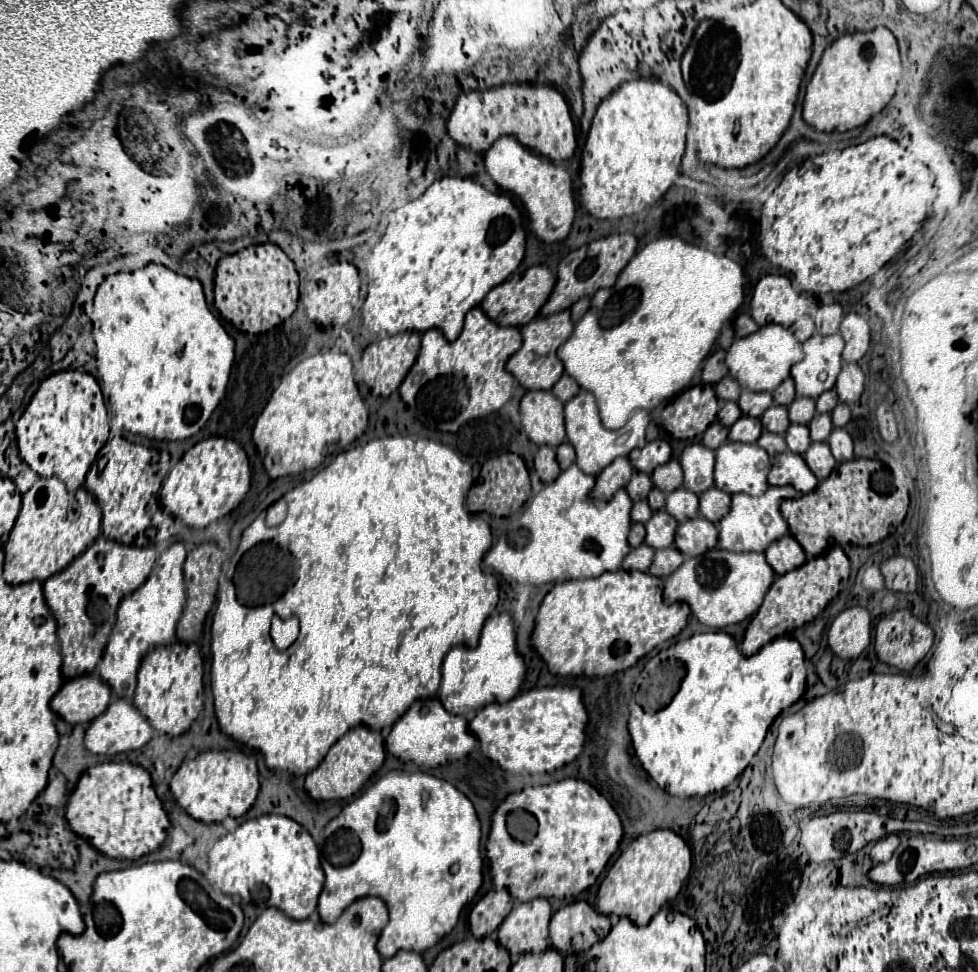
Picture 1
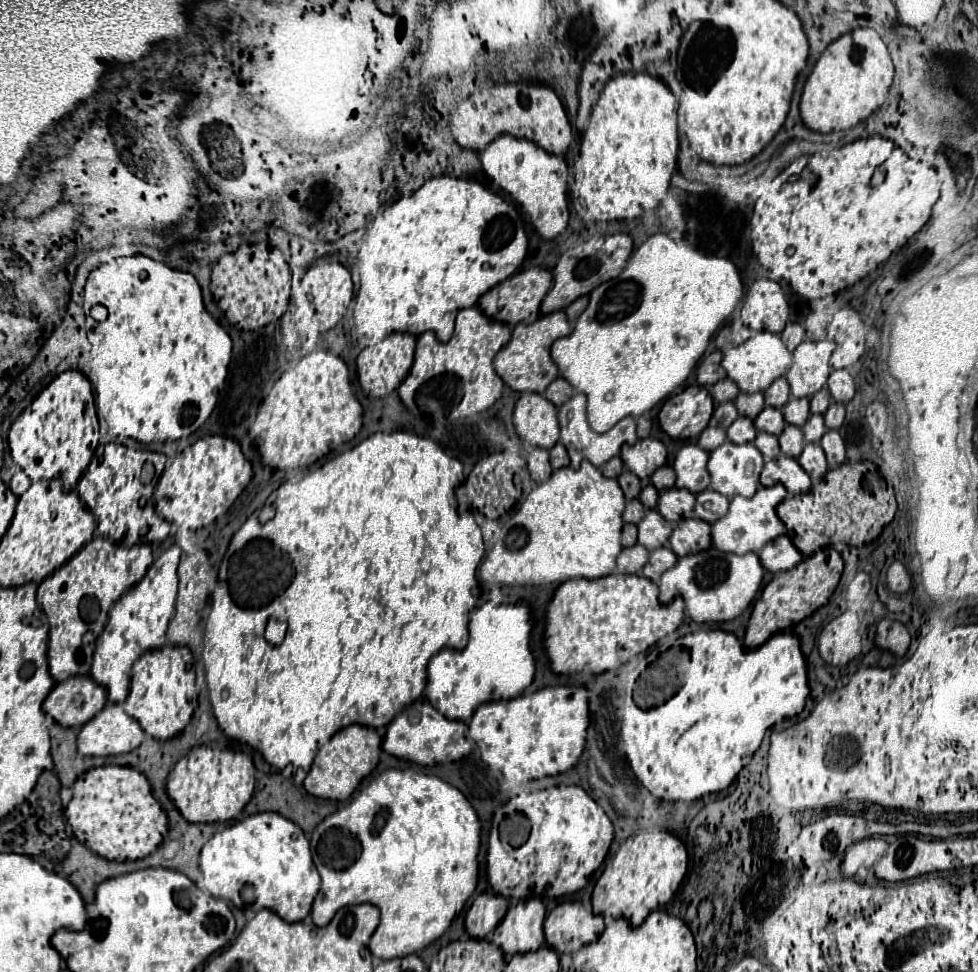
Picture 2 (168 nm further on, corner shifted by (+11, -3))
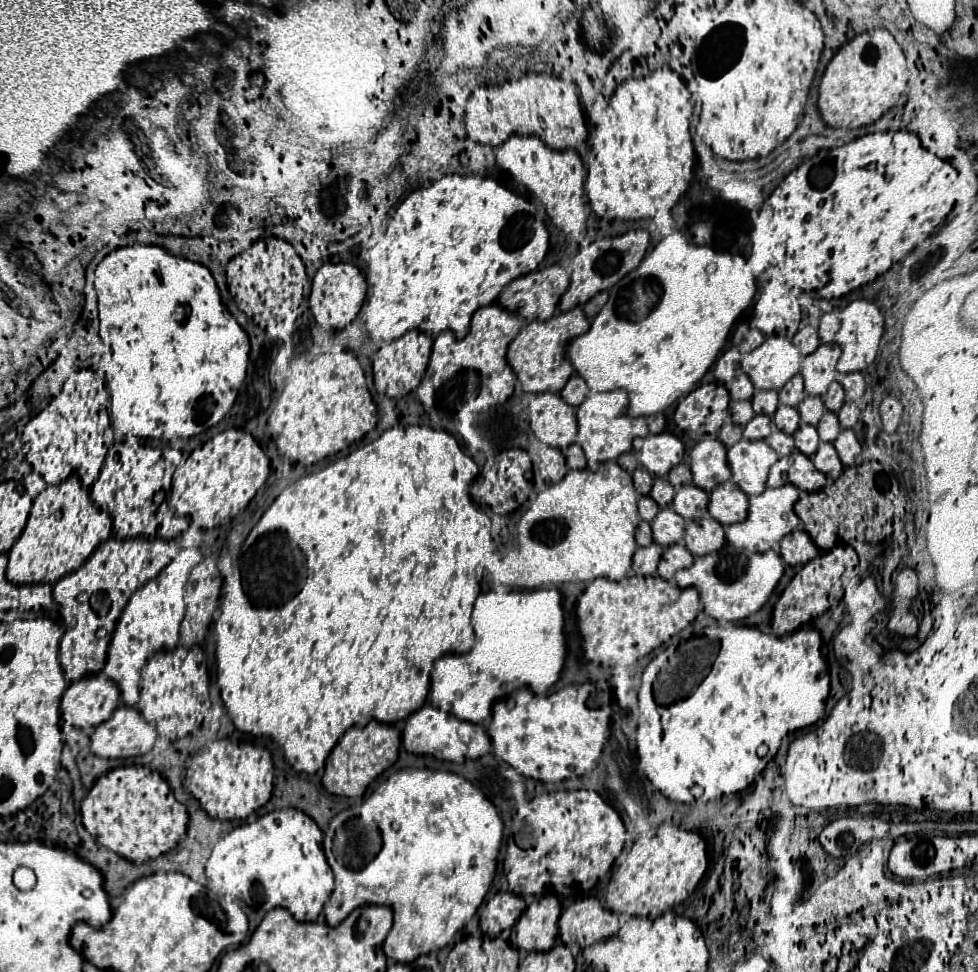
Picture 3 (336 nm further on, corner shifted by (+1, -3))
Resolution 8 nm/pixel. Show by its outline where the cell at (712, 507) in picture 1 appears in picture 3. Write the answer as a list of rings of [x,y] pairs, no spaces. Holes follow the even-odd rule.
[[[726,482],[710,492],[708,512],[724,526],[742,522],[742,518],[746,518],[746,506],[748,506],[748,496],[732,482]]]

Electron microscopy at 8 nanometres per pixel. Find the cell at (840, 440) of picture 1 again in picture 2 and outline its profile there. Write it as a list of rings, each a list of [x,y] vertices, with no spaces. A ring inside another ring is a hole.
[[[828,430],[828,432],[824,434],[824,438],[820,440],[820,446],[824,448],[830,466],[840,466],[840,464],[844,462],[844,458],[846,458],[846,448],[844,448],[844,440],[842,440],[842,436],[838,434],[838,430]]]

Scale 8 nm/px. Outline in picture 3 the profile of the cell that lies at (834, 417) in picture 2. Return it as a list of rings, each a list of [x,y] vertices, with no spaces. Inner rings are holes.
[[[846,400],[846,402],[844,402],[844,406],[842,406],[840,410],[838,410],[838,420],[840,420],[840,428],[852,428],[852,426],[856,424],[856,420],[858,420],[858,414],[860,414],[858,406],[856,406],[854,402]]]

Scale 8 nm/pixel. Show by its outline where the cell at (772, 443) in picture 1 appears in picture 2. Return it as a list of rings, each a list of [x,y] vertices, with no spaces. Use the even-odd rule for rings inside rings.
[[[760,432],[760,434],[756,436],[756,440],[754,440],[754,446],[764,454],[766,460],[780,454],[778,436],[774,436],[774,434],[764,434],[764,432]]]

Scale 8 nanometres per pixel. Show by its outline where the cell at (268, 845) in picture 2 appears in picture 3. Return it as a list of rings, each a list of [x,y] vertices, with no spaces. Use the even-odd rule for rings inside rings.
[[[294,808],[274,810],[226,834],[212,848],[206,862],[206,876],[218,892],[244,900],[260,914],[280,906],[298,922],[314,922],[334,886],[334,874],[322,850],[318,824]]]

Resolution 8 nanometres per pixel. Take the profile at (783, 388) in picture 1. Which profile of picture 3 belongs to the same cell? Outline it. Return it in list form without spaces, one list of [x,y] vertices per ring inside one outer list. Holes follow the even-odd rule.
[[[796,374],[792,380],[788,380],[784,384],[784,388],[778,394],[780,394],[780,402],[782,404],[786,404],[786,406],[798,406],[802,402],[802,398],[806,398],[802,376]]]

